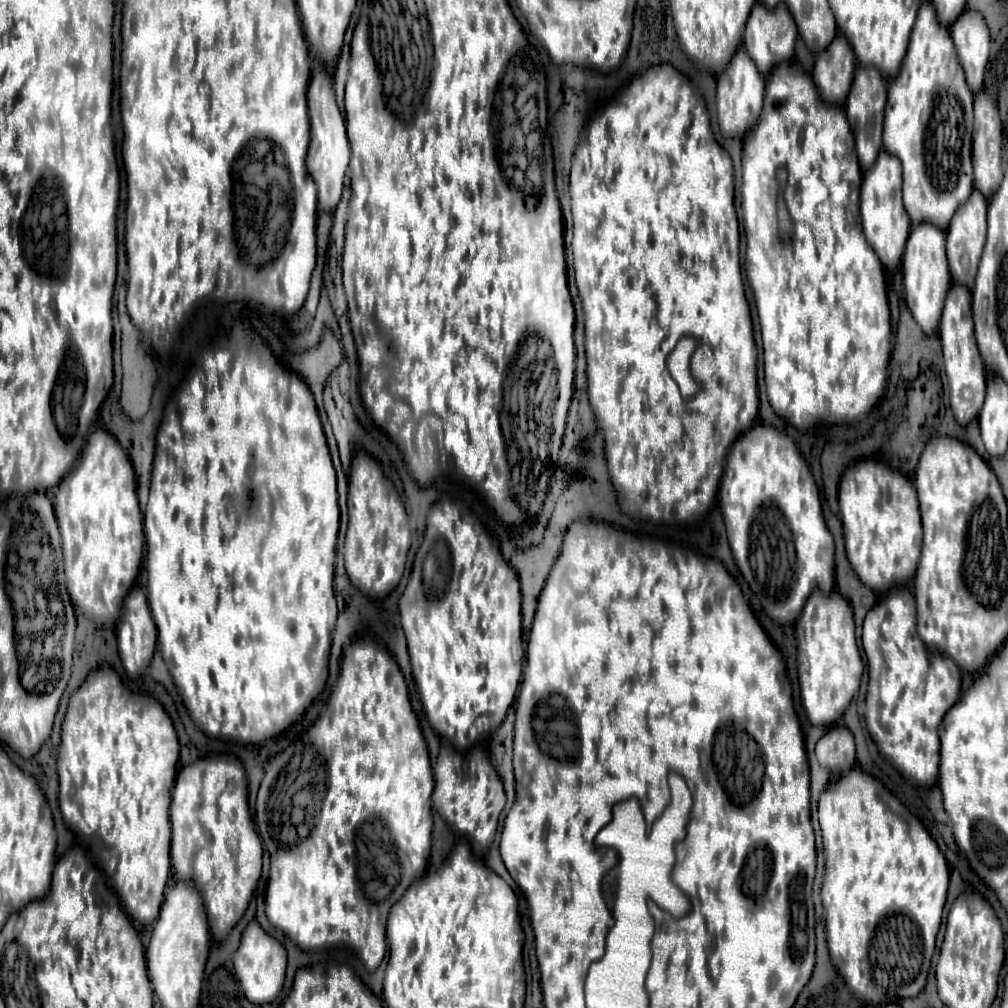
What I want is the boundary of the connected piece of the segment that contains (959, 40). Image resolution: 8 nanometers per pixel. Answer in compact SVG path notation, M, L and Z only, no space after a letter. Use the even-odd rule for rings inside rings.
M965 12L949 28L965 80L973 94L983 86L983 74L989 60L989 30L979 12Z

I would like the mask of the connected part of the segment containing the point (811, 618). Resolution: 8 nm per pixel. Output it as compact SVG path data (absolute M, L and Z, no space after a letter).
M815 590L797 620L795 638L801 704L805 708L805 714L811 726L835 726L857 694L865 666L857 648L853 612L849 602L839 592L825 596Z

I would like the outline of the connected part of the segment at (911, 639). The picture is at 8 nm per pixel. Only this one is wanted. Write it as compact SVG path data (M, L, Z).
M895 588L881 604L871 608L863 622L863 650L869 662L869 684L867 684L867 712L865 722L879 754L893 764L915 786L935 786L939 770L939 724L945 712L957 702L961 690L961 672L955 662L943 654L929 652L915 630L915 602L911 592Z

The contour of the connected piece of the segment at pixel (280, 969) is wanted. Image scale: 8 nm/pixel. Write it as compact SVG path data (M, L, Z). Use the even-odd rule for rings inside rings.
M253 922L245 928L243 938L241 938L241 946L235 952L233 964L235 964L235 972L237 972L239 984L243 988L243 994L245 994L245 998L249 998L249 1002L269 1004L277 998L277 994L281 992L283 982L285 982L287 952L281 946L281 942L277 942L273 936L263 932L263 928L257 922Z

